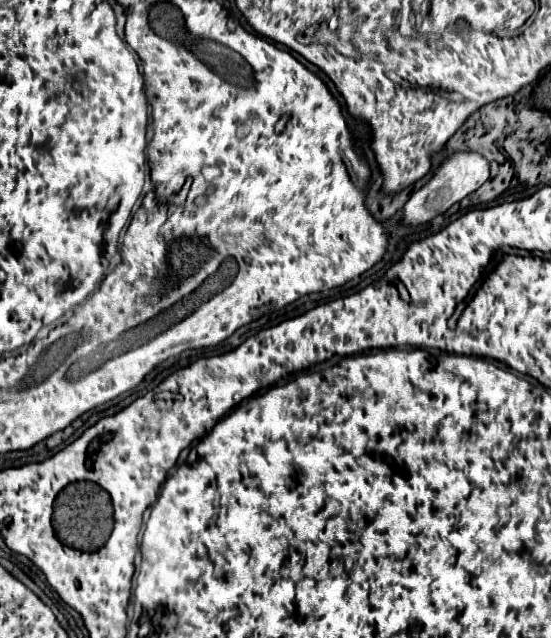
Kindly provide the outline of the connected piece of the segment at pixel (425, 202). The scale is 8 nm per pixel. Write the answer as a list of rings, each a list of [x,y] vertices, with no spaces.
[[[454,153],[435,171],[433,177],[422,187],[414,191],[404,205],[402,221],[407,225],[422,225],[432,221],[436,215],[446,213],[454,203],[460,203],[464,197],[474,193],[490,177],[488,161],[478,153]]]

